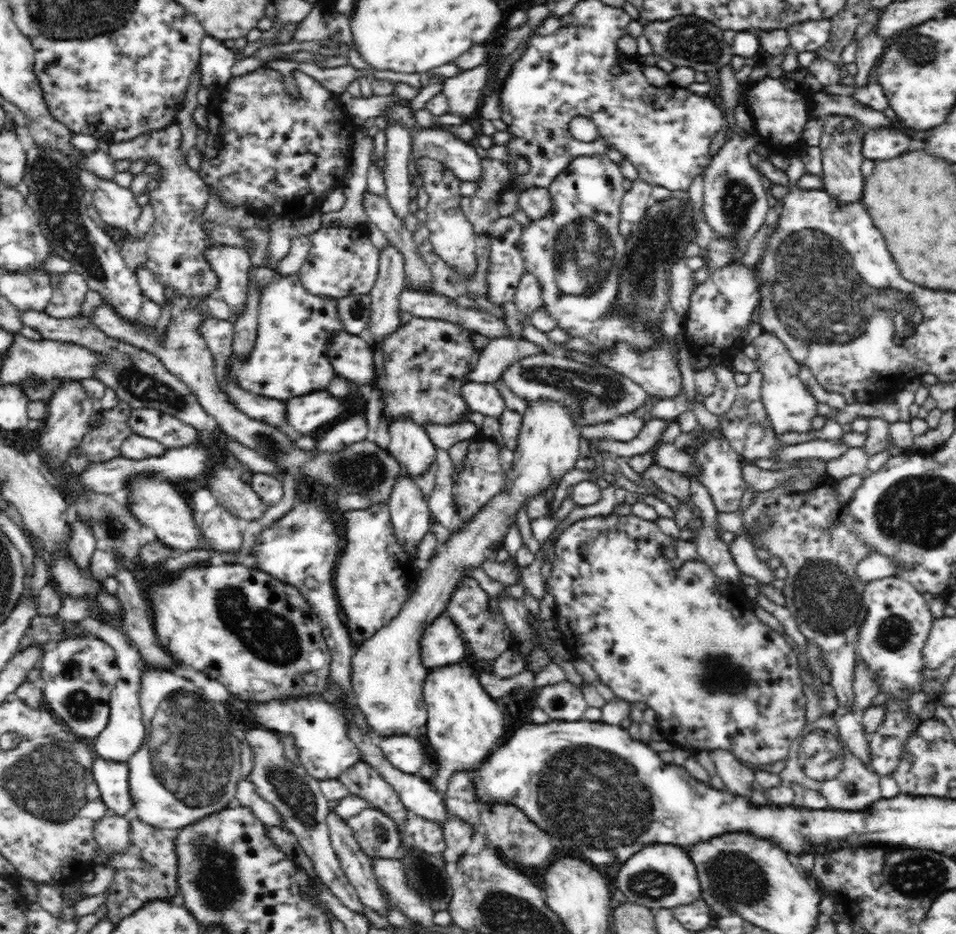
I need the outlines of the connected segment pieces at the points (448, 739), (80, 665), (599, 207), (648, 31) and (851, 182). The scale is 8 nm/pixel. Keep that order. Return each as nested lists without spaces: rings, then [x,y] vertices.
[[[456,663],[430,669],[422,688],[422,696],[428,711],[427,742],[430,742],[438,756],[438,774],[430,782],[434,782],[434,789],[442,796],[452,775],[468,771],[474,764],[486,760],[504,734],[504,716],[500,714],[496,700],[484,690],[472,668],[468,664],[467,667],[466,665],[463,667]]]
[[[68,635],[57,641],[55,650],[42,656],[38,665],[49,710],[79,738],[94,740],[108,724],[111,692],[120,678],[115,650],[98,637]]]
[[[593,153],[592,156],[578,156],[570,161],[549,186],[552,197],[552,208],[539,219],[532,219],[523,226],[519,242],[522,244],[525,272],[531,272],[541,288],[543,306],[557,322],[557,327],[566,330],[572,338],[582,338],[597,348],[608,348],[616,340],[632,340],[636,348],[648,348],[652,340],[660,340],[660,332],[656,336],[648,336],[640,324],[632,324],[632,320],[624,320],[624,315],[616,316],[612,312],[612,300],[616,300],[616,280],[620,280],[621,272],[616,272],[618,259],[624,253],[625,237],[620,235],[620,202],[625,190],[623,173],[620,167],[606,154]]]
[[[694,14],[676,16],[666,22],[648,22],[644,27],[643,36],[649,40],[656,56],[661,57],[661,60],[670,61],[676,68],[686,66],[712,75],[728,66],[735,57],[730,44],[724,39],[724,31]]]
[[[840,114],[824,117],[823,133],[819,143],[822,159],[822,190],[832,196],[840,205],[862,201],[865,181],[860,171],[863,157],[863,136],[865,126],[852,116]]]

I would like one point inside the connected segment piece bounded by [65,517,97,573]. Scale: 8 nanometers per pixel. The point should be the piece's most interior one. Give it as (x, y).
(81, 545)

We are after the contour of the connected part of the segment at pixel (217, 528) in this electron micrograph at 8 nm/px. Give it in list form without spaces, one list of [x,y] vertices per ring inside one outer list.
[[[219,504],[204,513],[201,523],[204,541],[211,545],[212,552],[230,554],[242,548],[244,520],[230,514]]]

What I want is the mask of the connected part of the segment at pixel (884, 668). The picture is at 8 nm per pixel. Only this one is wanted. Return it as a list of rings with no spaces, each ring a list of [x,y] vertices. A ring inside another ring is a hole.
[[[892,576],[871,580],[864,587],[863,601],[868,616],[860,627],[856,641],[858,660],[864,660],[866,668],[875,673],[878,685],[886,694],[904,698],[904,690],[920,692],[922,674],[918,670],[924,668],[922,649],[934,622],[924,597],[911,581]]]

